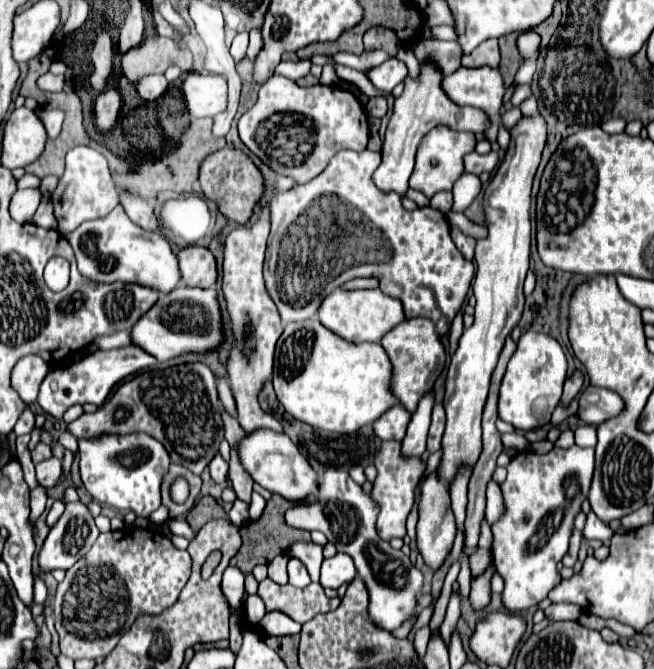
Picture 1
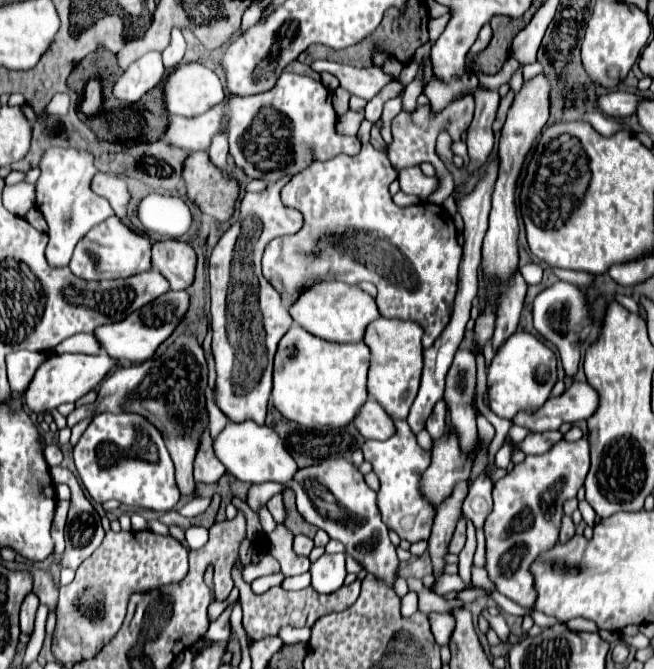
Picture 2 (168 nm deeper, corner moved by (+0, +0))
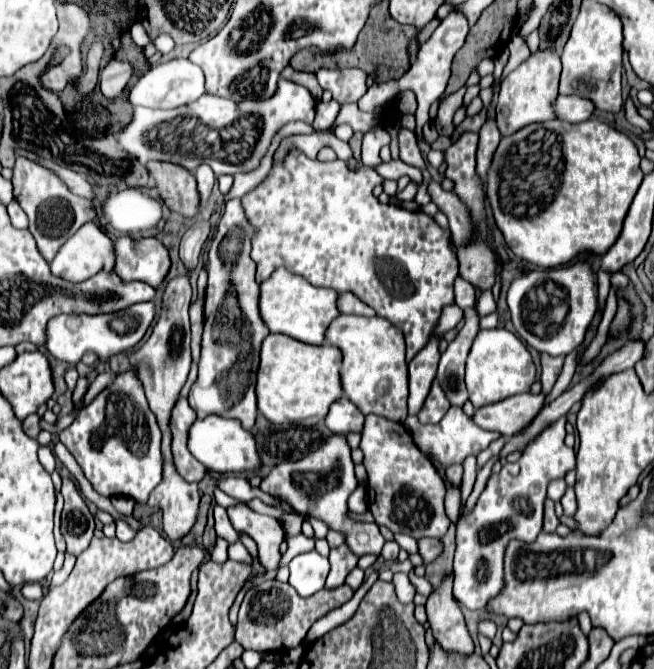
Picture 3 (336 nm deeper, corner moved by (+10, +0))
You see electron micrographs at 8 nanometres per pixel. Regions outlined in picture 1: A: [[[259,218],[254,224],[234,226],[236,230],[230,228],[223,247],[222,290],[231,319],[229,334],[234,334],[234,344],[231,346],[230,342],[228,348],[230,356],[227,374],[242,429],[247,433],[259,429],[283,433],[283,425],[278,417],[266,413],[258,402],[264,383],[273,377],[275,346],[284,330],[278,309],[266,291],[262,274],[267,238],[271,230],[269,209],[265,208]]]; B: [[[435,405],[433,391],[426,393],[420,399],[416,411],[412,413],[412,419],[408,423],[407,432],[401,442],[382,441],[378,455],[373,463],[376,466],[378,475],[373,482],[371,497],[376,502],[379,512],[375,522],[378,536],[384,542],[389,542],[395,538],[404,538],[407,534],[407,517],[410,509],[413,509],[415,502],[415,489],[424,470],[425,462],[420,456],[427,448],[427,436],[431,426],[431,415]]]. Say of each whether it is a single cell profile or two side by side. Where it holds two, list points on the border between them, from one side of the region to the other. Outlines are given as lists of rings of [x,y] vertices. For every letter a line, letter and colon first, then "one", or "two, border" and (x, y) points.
A: one
B: two, border (401, 442), (400, 452), (404, 456), (419, 457)

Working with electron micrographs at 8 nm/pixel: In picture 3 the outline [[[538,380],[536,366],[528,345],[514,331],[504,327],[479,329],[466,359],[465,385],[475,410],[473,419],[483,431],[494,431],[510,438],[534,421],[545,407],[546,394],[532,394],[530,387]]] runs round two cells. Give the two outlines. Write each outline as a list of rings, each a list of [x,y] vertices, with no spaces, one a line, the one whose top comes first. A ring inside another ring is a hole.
[[[504,327],[491,328],[491,330],[479,329],[467,356],[465,369],[465,385],[469,400],[475,409],[483,409],[483,406],[496,404],[496,402],[502,402],[511,396],[530,392],[530,387],[537,380],[536,366],[528,350],[528,345],[522,341],[517,333]]]
[[[543,392],[522,393],[476,409],[473,419],[483,431],[494,431],[507,439],[529,426],[541,413],[545,402],[546,394]]]

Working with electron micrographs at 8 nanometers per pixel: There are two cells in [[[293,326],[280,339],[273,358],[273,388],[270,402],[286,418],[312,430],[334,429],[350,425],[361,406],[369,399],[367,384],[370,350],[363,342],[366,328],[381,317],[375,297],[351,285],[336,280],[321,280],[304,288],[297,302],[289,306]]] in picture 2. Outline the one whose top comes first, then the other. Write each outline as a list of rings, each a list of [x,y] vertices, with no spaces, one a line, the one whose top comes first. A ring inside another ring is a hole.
[[[321,280],[304,288],[297,302],[289,306],[288,312],[293,323],[298,324],[313,336],[328,342],[354,343],[363,341],[366,328],[373,320],[381,317],[376,307],[375,297],[351,285],[336,280]]]
[[[298,324],[280,339],[273,358],[273,388],[270,402],[286,418],[312,430],[350,425],[369,399],[367,384],[370,350],[363,341],[328,342],[313,336]]]

